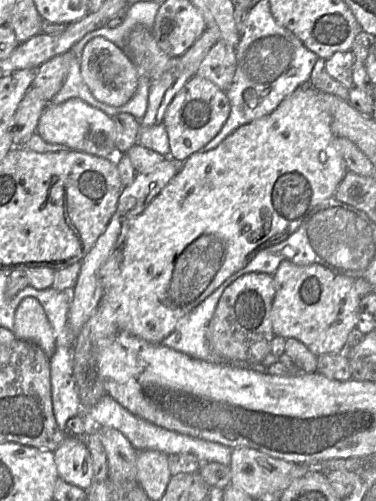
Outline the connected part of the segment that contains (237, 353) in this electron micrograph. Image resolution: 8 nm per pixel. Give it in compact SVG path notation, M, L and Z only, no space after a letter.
M248 273L229 285L206 328L206 341L211 353L225 360L261 363L270 353L275 336L271 323L274 295L273 276L265 273Z

